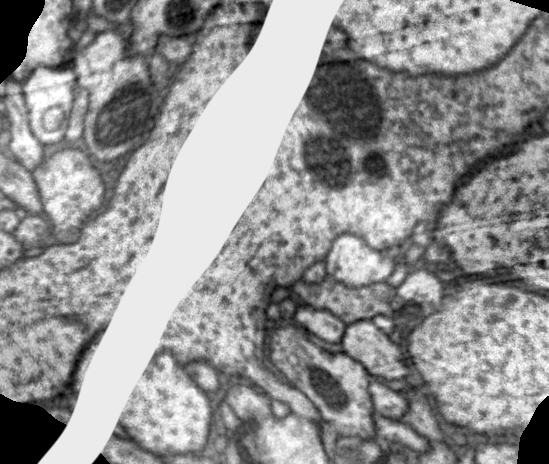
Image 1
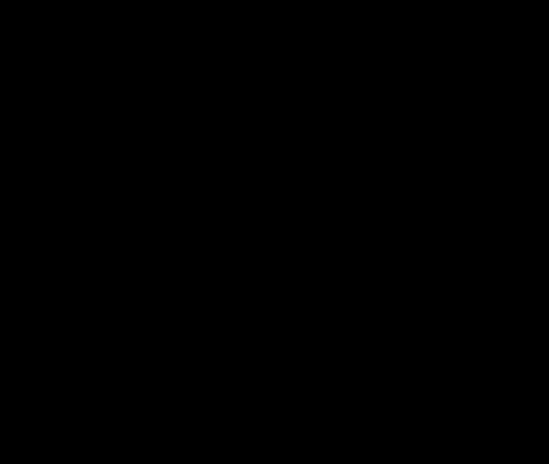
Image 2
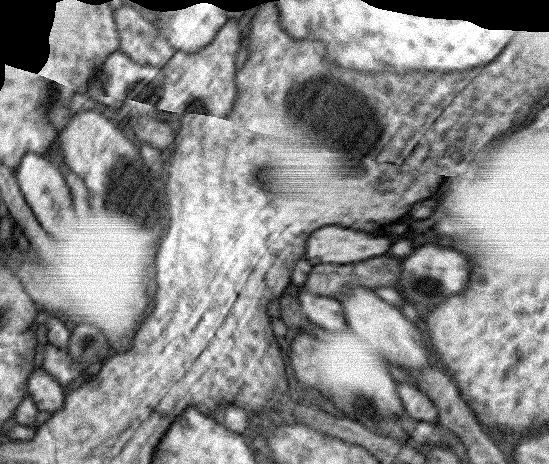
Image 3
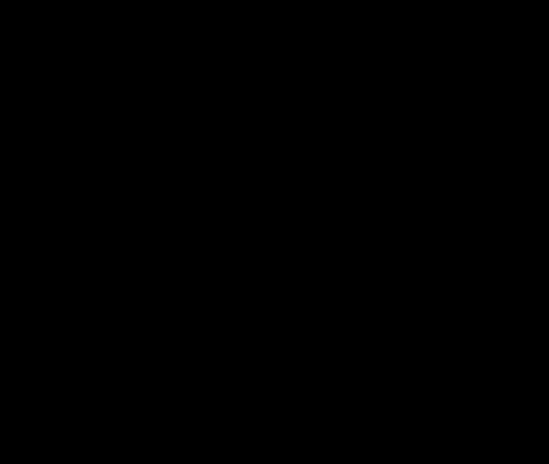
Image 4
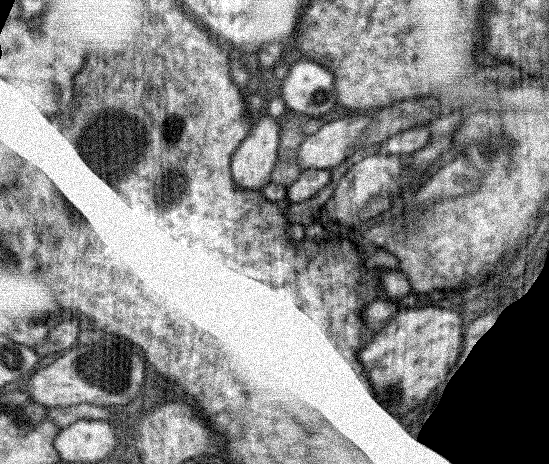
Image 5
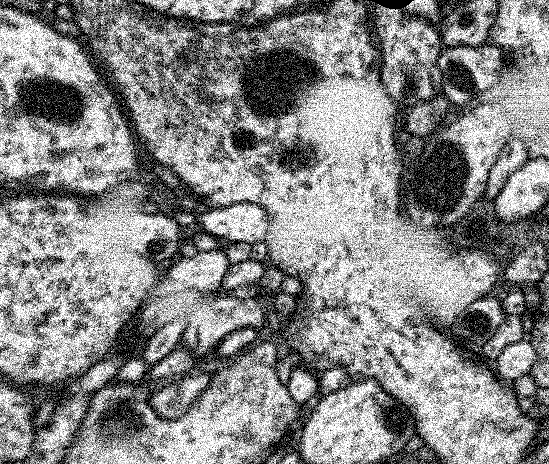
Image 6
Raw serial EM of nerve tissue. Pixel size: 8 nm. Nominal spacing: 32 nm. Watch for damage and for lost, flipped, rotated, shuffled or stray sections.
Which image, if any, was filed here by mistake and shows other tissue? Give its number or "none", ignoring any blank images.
none

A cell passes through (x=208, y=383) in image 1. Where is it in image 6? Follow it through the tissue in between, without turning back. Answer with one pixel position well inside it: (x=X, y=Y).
(x=336, y=380)

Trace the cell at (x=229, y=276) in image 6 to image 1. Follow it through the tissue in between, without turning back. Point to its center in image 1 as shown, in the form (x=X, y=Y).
(x=324, y=326)

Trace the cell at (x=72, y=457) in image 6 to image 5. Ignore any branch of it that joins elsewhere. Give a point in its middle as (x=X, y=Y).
(x=456, y=248)

